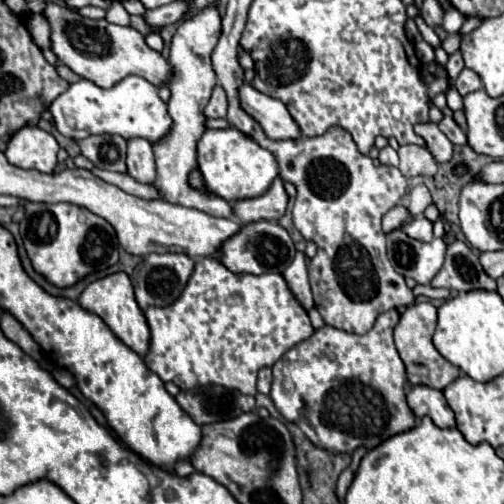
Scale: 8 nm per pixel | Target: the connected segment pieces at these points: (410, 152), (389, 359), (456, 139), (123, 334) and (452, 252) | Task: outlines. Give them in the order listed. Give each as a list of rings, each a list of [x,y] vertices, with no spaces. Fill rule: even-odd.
[[[407,144],[401,146],[399,150],[399,170],[403,176],[413,178],[413,176],[433,176],[437,172],[437,160],[433,158],[433,154],[427,148],[415,146],[415,144]]]
[[[399,310],[383,312],[375,320],[373,328],[365,334],[349,334],[331,326],[323,326],[315,330],[311,338],[287,350],[271,366],[273,382],[269,396],[275,408],[285,420],[295,422],[317,448],[329,450],[331,454],[353,454],[357,448],[373,450],[387,438],[407,432],[415,426],[415,416],[405,400],[405,364],[393,344],[393,328],[397,326],[399,318]]]
[[[449,114],[441,120],[439,128],[441,128],[441,132],[443,132],[453,144],[461,144],[461,146],[467,144],[467,136],[465,136],[465,132],[455,124],[455,120],[453,120]]]
[[[117,272],[117,274],[111,274],[107,278],[103,278],[103,280],[97,280],[97,282],[89,284],[83,290],[83,294],[79,298],[79,304],[81,304],[83,310],[87,310],[91,314],[97,314],[111,328],[111,332],[125,346],[135,350],[139,356],[145,356],[149,352],[149,326],[147,326],[147,320],[143,316],[143,310],[137,306],[131,280],[125,272]]]
[[[453,242],[447,248],[445,266],[431,282],[435,288],[447,288],[455,292],[471,290],[495,290],[495,280],[491,280],[483,268],[479,268],[477,254],[463,242]]]

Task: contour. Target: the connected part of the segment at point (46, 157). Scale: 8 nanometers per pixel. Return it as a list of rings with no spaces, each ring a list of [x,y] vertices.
[[[27,126],[21,128],[11,142],[7,144],[5,156],[9,160],[9,164],[17,166],[17,168],[33,168],[45,174],[55,172],[57,166],[57,152],[59,152],[59,144],[57,140],[37,128],[37,126]]]

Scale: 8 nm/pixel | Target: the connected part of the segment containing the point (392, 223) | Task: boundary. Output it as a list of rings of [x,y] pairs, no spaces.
[[[397,204],[397,206],[393,206],[393,208],[383,216],[383,230],[389,234],[389,232],[393,232],[393,230],[397,230],[397,228],[403,228],[411,218],[413,218],[413,216],[409,214],[409,210],[405,210],[401,204]]]

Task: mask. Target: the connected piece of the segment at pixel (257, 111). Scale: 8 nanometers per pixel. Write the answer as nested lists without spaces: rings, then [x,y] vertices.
[[[247,82],[239,86],[239,104],[241,104],[241,110],[245,110],[271,140],[287,140],[287,138],[301,136],[285,104],[281,100],[261,94]]]

